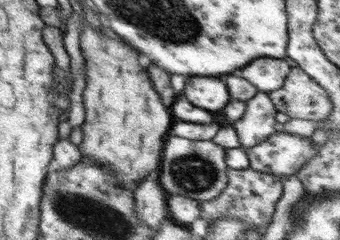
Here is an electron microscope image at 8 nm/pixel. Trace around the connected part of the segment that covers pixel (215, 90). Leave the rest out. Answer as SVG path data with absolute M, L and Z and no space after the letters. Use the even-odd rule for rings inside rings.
M188 78L184 96L194 106L210 112L218 112L230 102L228 88L218 78Z

